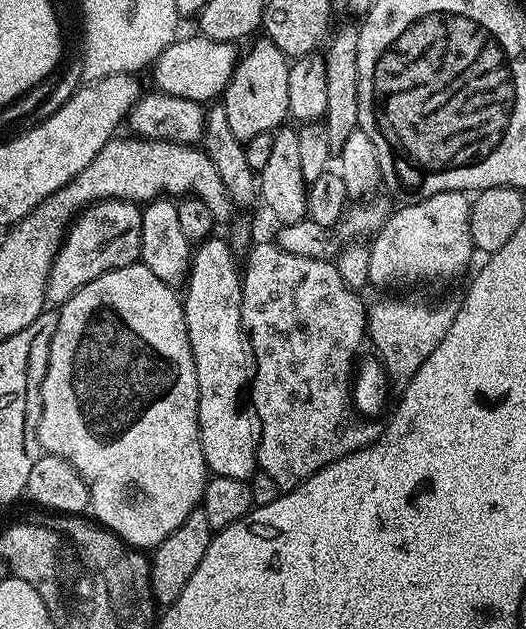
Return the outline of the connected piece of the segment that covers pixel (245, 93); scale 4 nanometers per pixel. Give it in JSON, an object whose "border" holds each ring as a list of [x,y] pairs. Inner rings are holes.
{"border":[[[259,37],[255,47],[240,54],[235,71],[221,96],[225,117],[234,135],[244,141],[257,137],[257,133],[274,132],[284,126],[289,109],[289,59],[272,39]]]}

